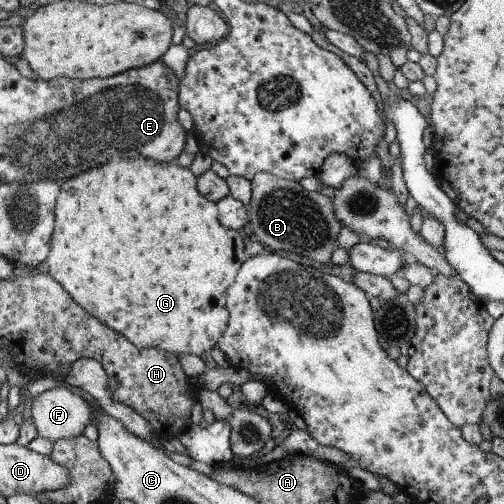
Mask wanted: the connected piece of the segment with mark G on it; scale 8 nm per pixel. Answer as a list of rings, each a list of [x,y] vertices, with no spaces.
[[[113,156],[108,162],[102,163],[97,167],[88,169],[86,172],[81,172],[79,175],[73,176],[71,179],[65,180],[59,183],[59,193],[56,197],[56,202],[54,205],[54,224],[53,233],[50,237],[49,249],[47,257],[44,262],[47,264],[48,274],[51,279],[60,287],[63,291],[73,300],[74,304],[77,304],[82,310],[85,310],[90,316],[98,319],[105,327],[113,330],[117,335],[123,336],[133,347],[137,349],[147,349],[154,347],[160,349],[161,351],[166,351],[167,353],[172,353],[173,355],[178,354],[193,354],[199,357],[203,352],[209,353],[214,346],[218,344],[219,338],[223,335],[223,332],[227,329],[228,324],[228,313],[224,308],[224,303],[226,300],[227,288],[234,282],[234,277],[236,276],[237,270],[244,264],[246,256],[244,254],[244,244],[241,240],[241,236],[236,231],[232,229],[224,228],[218,222],[218,213],[216,210],[216,204],[207,201],[201,194],[196,190],[196,178],[190,172],[189,168],[181,168],[175,162],[167,163],[157,163],[152,162],[150,159],[143,159],[142,157],[136,159],[125,159]]]

